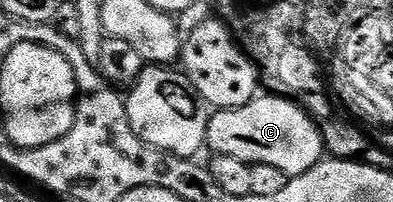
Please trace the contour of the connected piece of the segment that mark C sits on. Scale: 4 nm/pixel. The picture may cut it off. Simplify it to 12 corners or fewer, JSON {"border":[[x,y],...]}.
{"border":[[260,94],[208,121],[217,156],[289,178],[325,159],[299,104]]}

